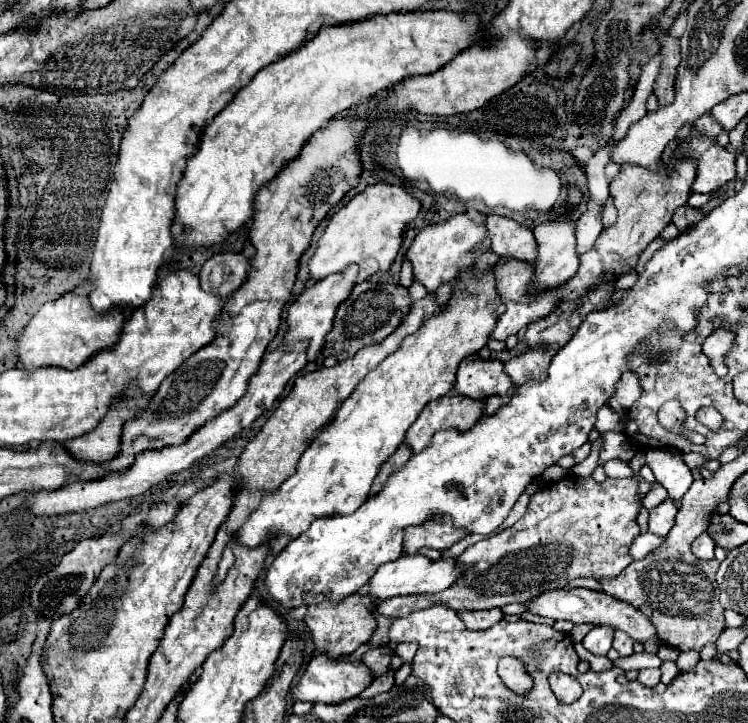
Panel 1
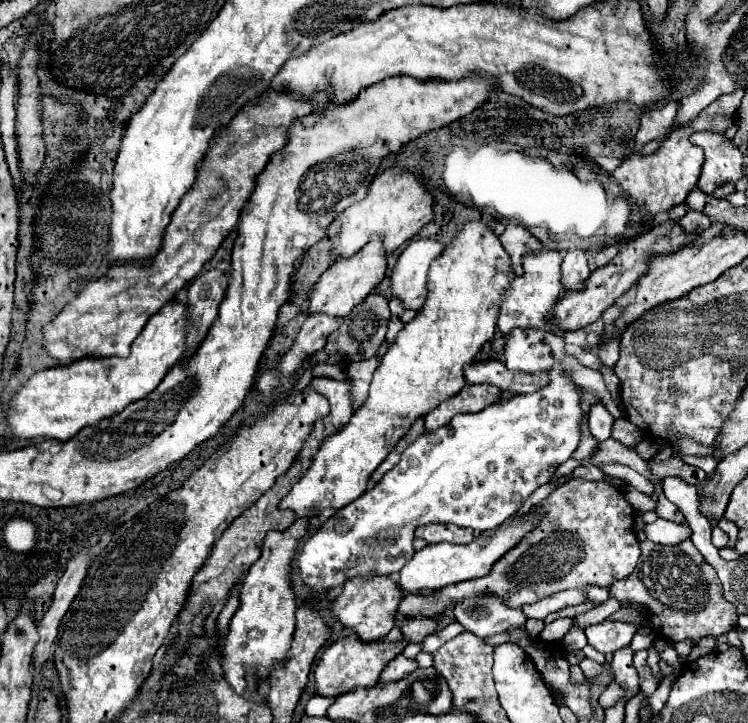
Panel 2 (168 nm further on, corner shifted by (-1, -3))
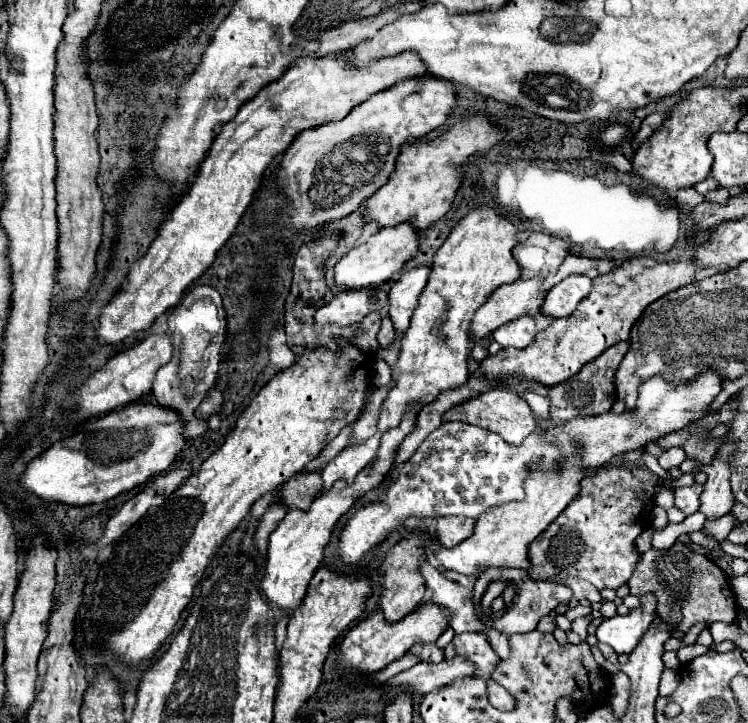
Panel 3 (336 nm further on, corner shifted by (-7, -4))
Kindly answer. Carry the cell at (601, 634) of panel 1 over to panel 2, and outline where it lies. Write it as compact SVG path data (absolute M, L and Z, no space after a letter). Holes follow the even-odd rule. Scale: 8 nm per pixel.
M610 619L598 625L588 625L584 629L588 643L600 653L616 653L618 649L628 647L636 631L638 631L638 625L634 623L622 623L622 621L610 621Z

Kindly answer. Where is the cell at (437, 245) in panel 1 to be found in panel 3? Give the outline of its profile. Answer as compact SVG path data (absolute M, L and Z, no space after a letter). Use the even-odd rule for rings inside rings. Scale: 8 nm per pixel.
M418 264L406 274L400 276L398 282L394 282L388 298L390 298L390 318L394 320L394 328L400 332L406 332L410 326L410 318L418 306L418 296L424 290L428 282L430 266Z

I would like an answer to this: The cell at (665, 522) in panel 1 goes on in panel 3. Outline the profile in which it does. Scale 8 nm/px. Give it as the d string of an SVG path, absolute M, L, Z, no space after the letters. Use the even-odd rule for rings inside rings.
M700 484L674 490L674 506L682 510L686 516L694 514L700 508Z

